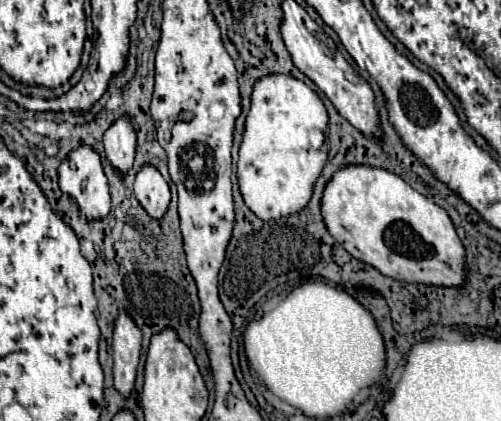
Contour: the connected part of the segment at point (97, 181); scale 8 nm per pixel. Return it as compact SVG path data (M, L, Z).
M80 146L78 150L70 152L68 160L58 168L60 174L60 190L62 194L70 196L70 200L78 206L80 214L88 222L104 220L110 212L110 192L108 192L108 182L102 172L100 156L90 148L90 146Z

